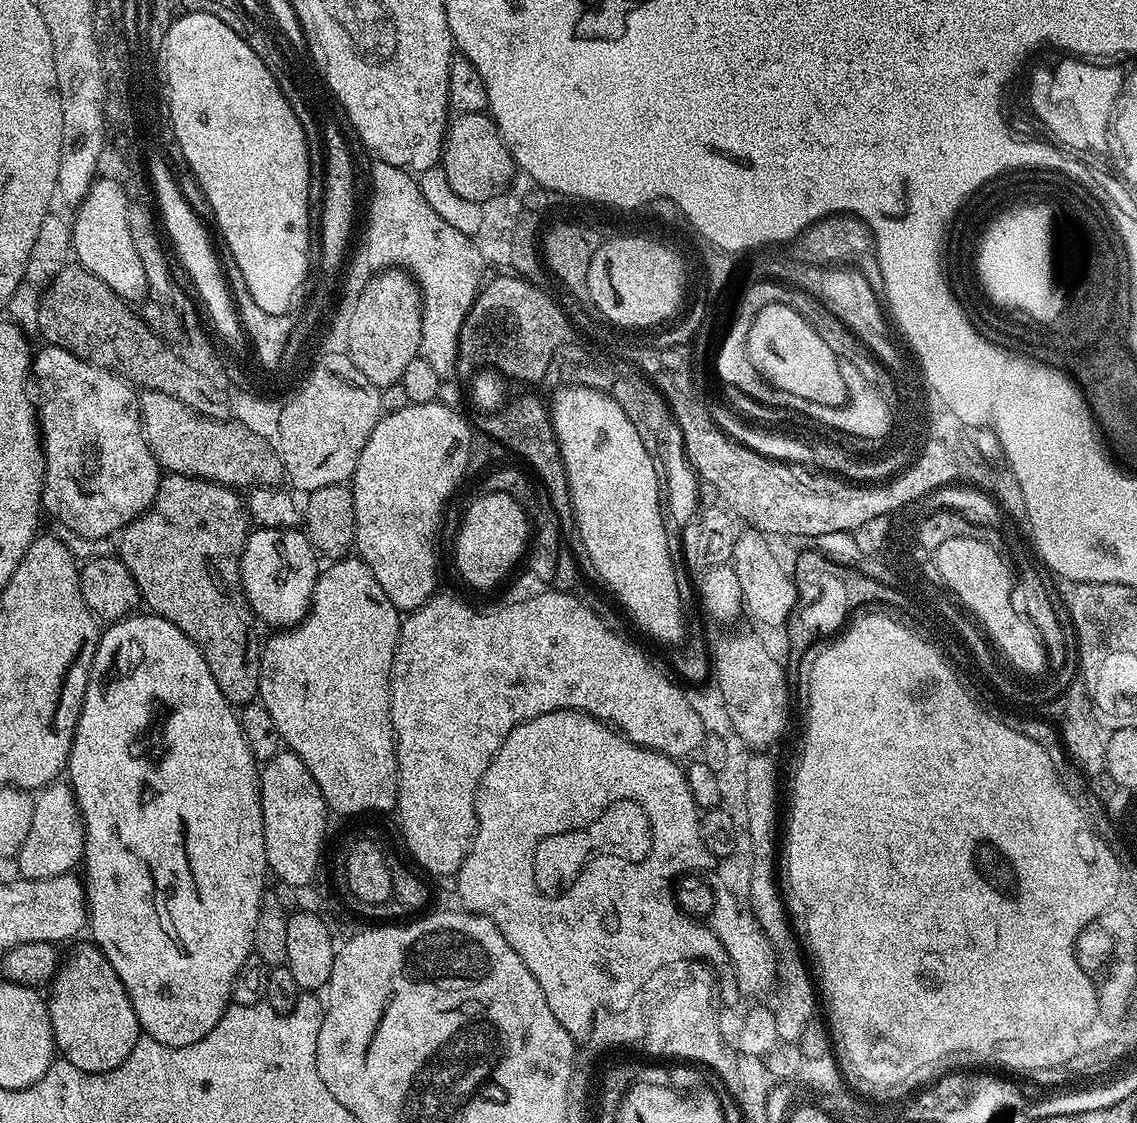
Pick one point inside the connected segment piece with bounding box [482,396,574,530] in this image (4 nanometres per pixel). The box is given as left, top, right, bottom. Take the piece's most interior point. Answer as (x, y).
(525, 428)

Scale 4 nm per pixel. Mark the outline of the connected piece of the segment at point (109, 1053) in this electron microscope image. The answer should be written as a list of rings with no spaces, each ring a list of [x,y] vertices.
[[[85,942],[81,948],[74,949],[69,956],[67,953],[66,959],[56,972],[56,977],[52,979],[51,992],[48,1013],[56,1046],[63,1059],[78,1066],[78,1070],[87,1072],[109,1072],[128,1060],[128,1055],[132,1053],[142,1035],[140,1023],[118,974],[114,974],[114,966],[110,966],[108,959],[95,944]]]

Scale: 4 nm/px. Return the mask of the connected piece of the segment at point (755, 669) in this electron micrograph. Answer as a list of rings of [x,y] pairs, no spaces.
[[[752,632],[724,636],[711,649],[711,671],[717,684],[723,685],[732,721],[739,729],[739,737],[750,744],[762,744],[771,749],[788,724],[788,683],[785,665],[772,657],[772,652]]]

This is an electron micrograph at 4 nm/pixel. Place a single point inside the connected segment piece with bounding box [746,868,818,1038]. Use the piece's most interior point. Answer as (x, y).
(796, 995)

